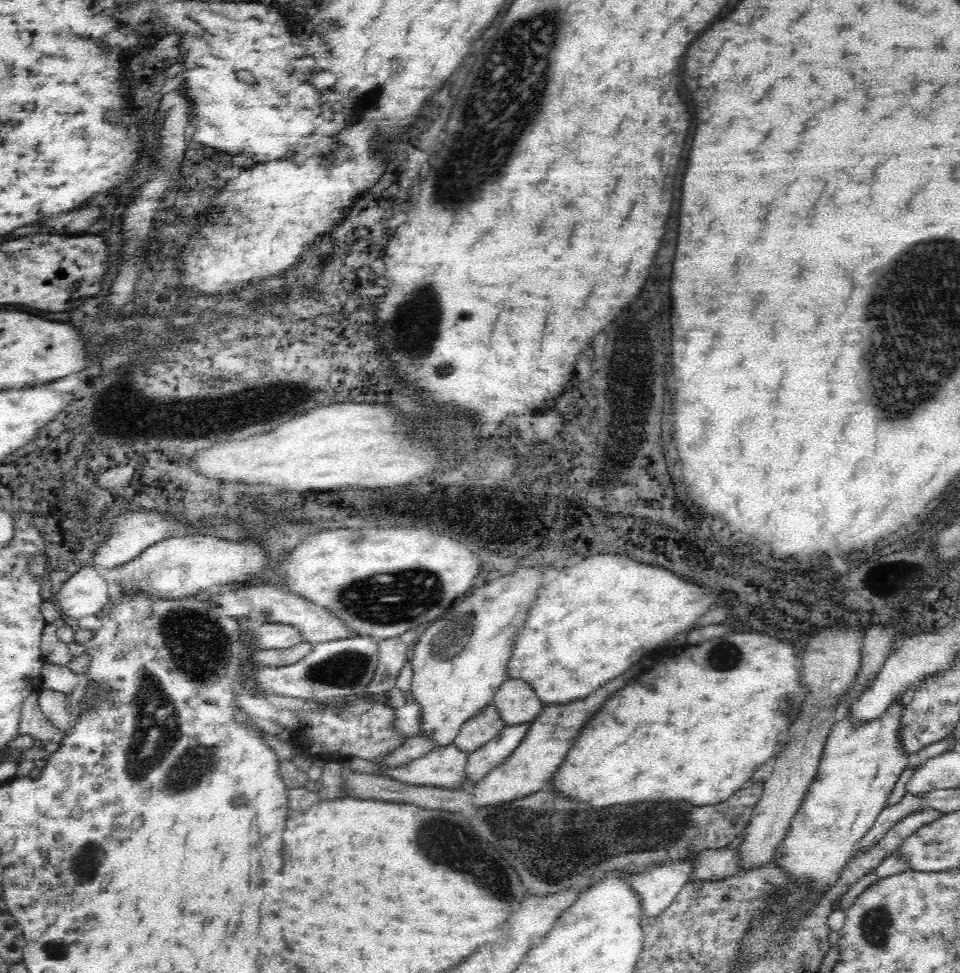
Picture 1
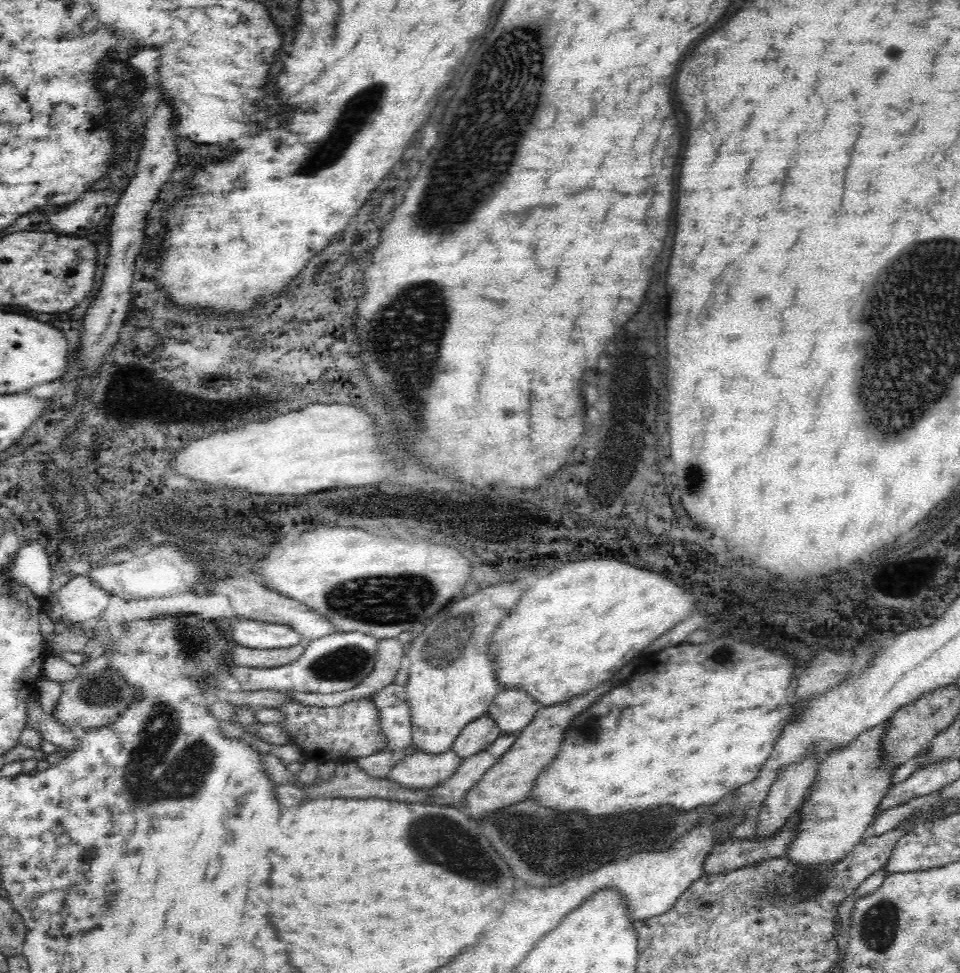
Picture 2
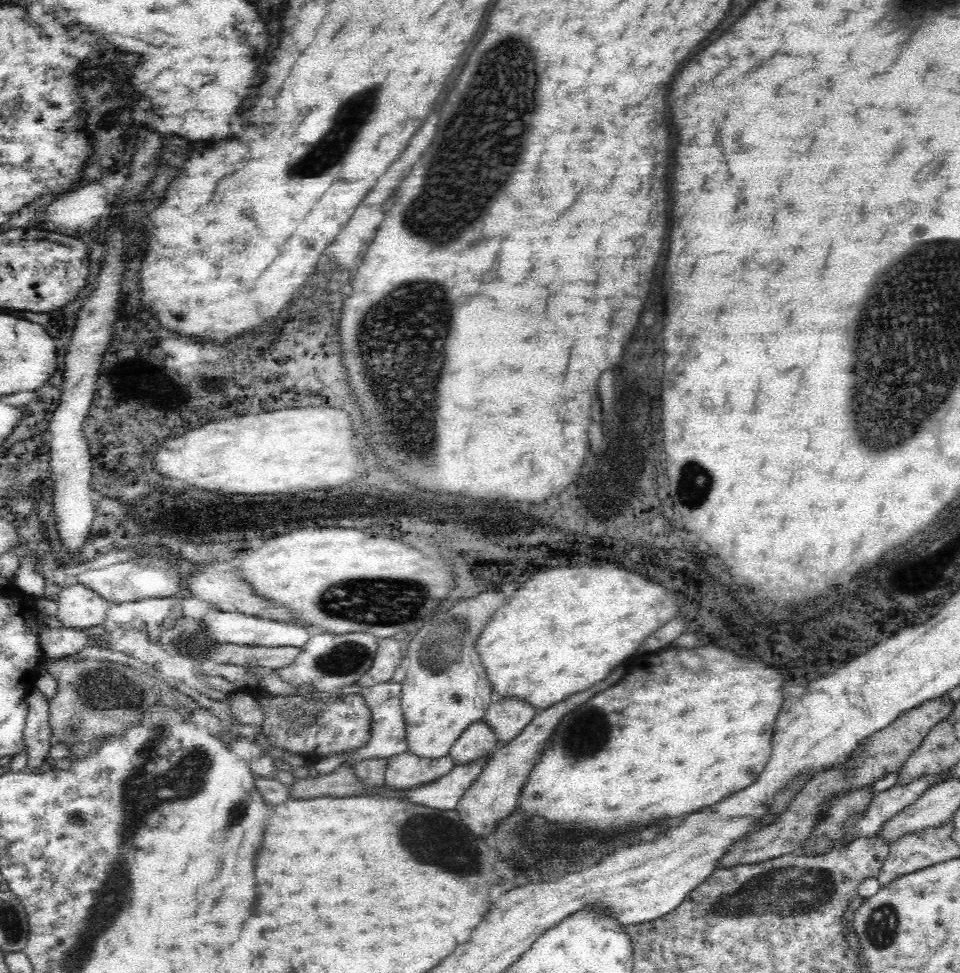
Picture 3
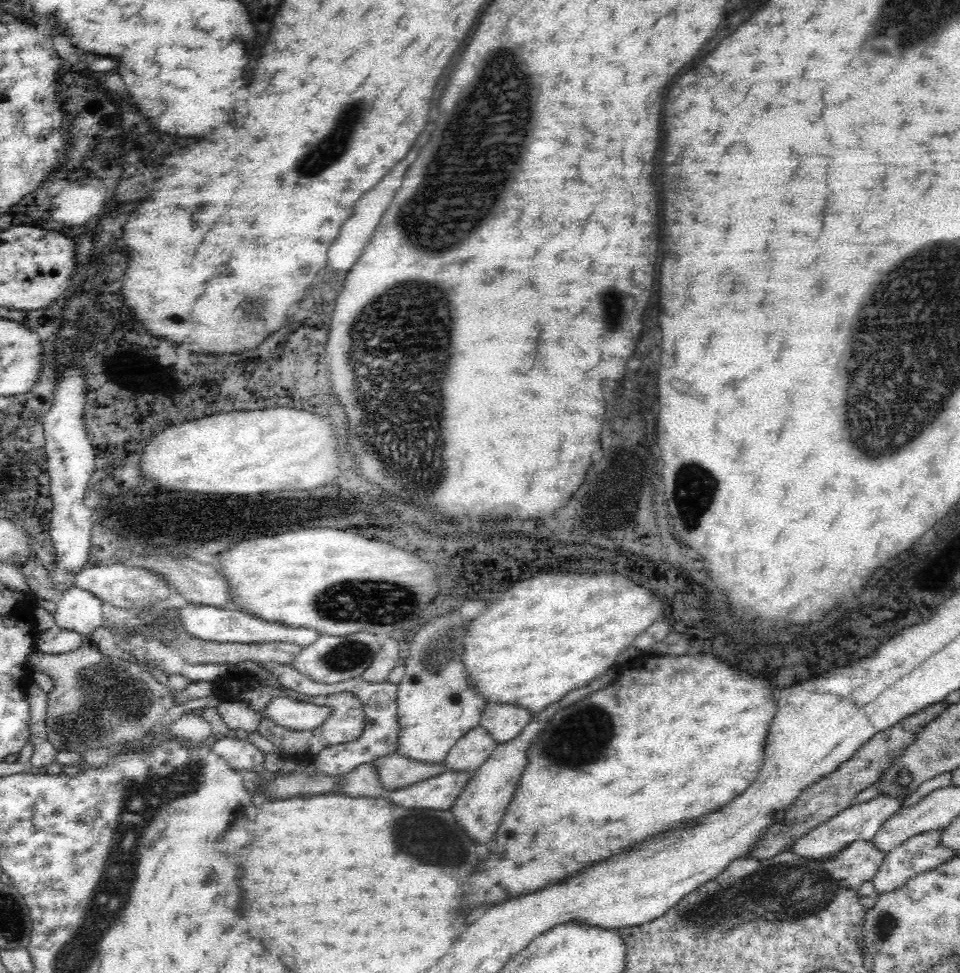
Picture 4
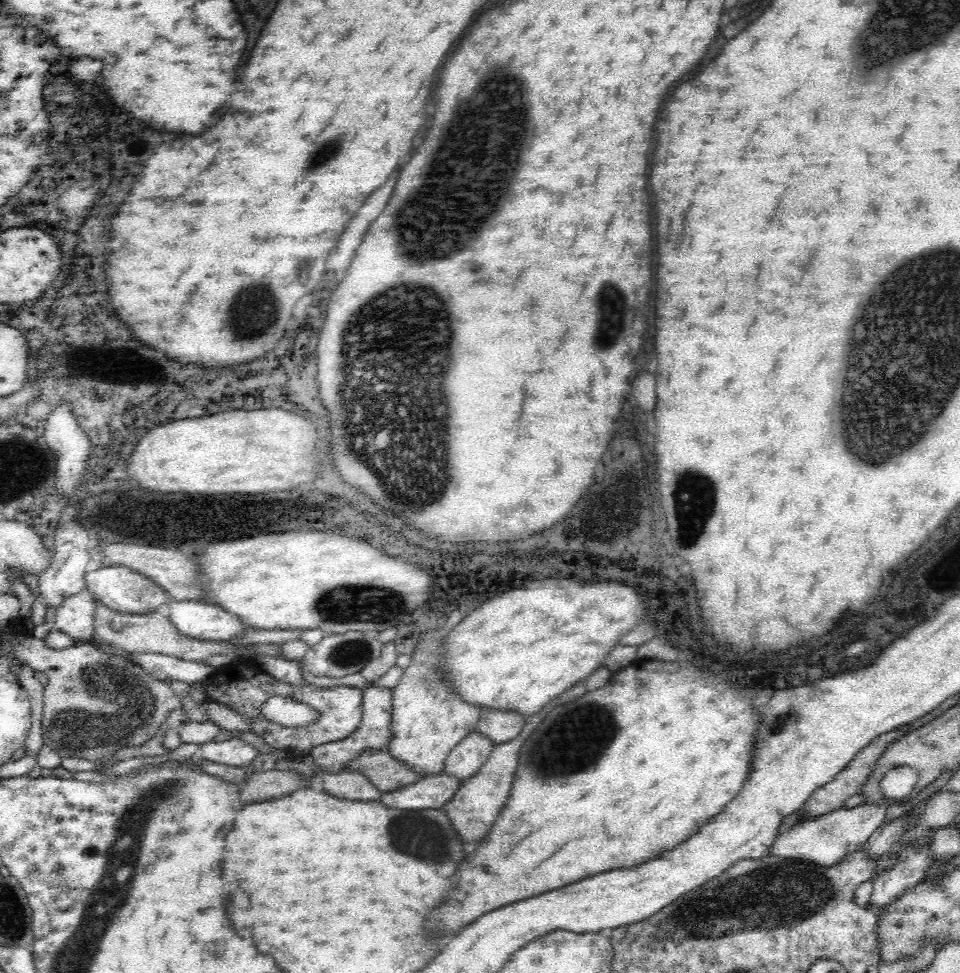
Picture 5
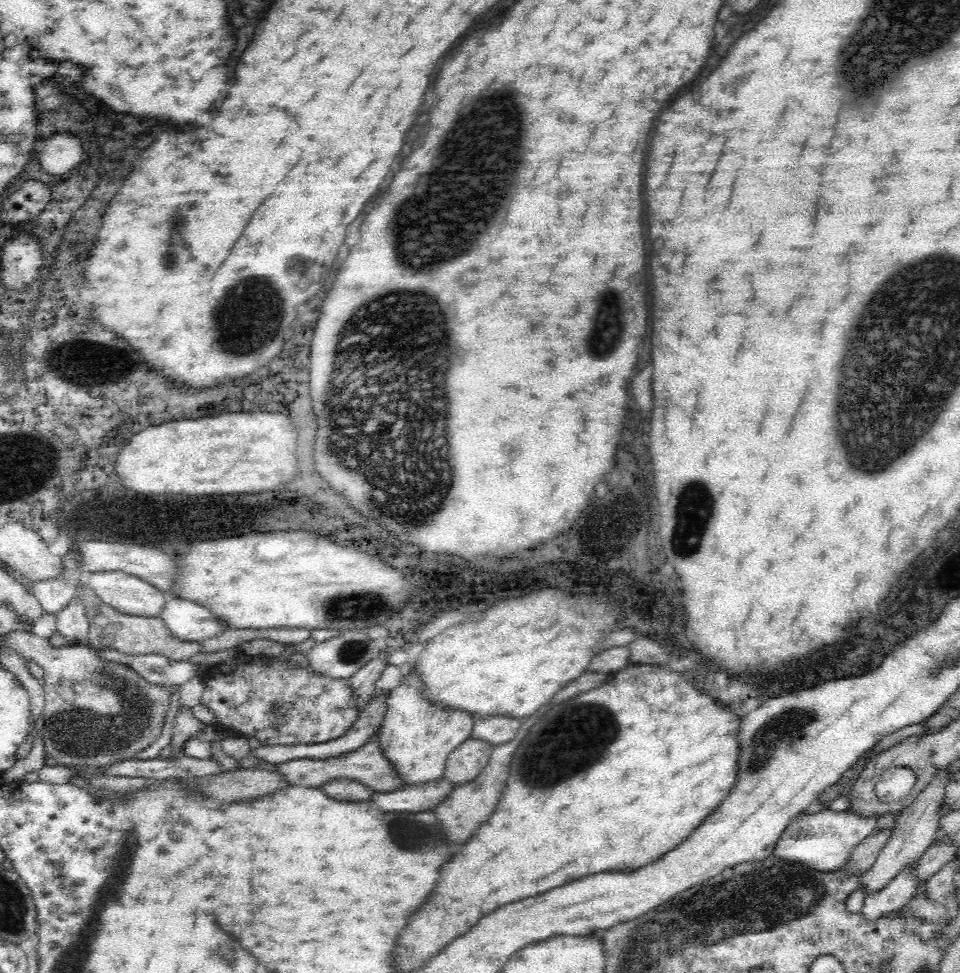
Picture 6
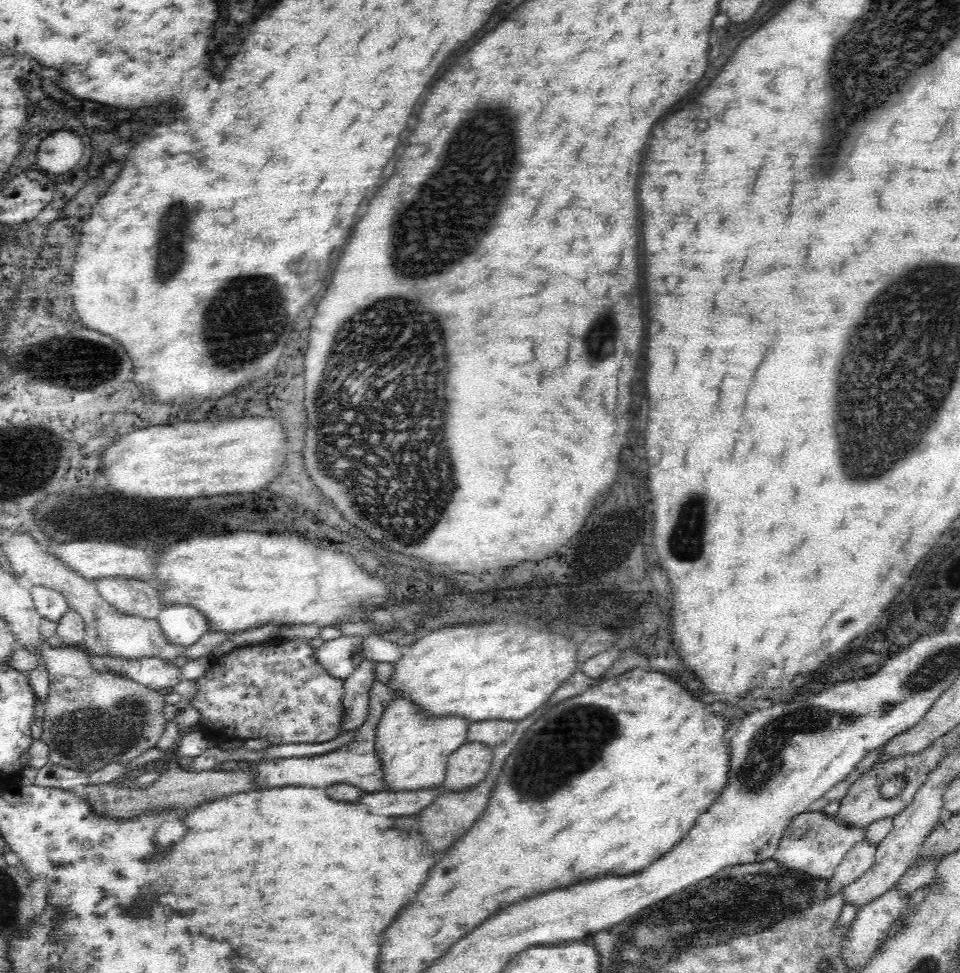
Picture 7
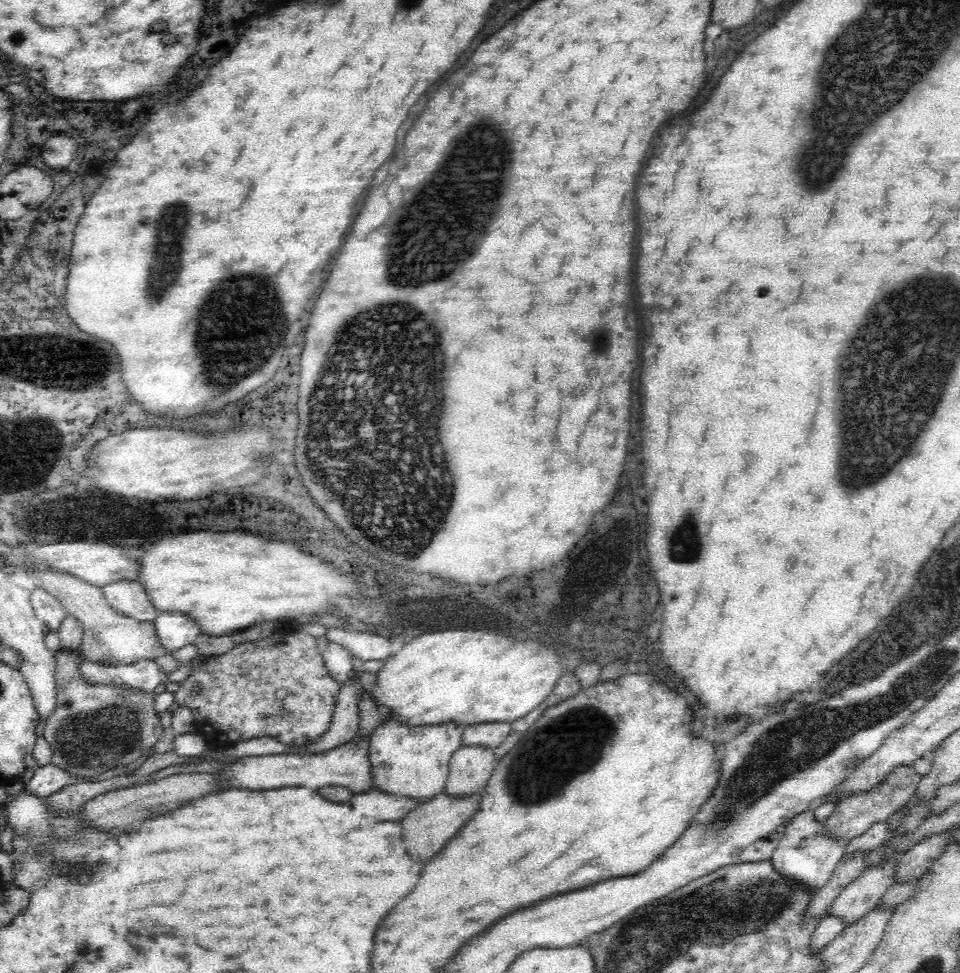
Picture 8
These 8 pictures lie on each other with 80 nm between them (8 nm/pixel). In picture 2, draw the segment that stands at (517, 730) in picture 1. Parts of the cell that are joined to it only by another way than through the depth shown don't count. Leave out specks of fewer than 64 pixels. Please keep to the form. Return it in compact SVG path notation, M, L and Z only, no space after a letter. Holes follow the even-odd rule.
M501 733L494 742L474 756L462 760L451 779L431 789L435 802L448 807L465 798L467 792L484 776L484 773L498 761L501 755L513 745L519 734Z

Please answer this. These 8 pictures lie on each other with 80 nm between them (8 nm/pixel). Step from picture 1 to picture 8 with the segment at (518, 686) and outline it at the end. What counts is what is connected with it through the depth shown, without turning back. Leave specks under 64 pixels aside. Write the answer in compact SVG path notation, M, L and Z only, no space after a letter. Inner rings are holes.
M504 722L478 723L467 725L462 733L461 744L464 746L482 745L495 749L510 734L510 724Z

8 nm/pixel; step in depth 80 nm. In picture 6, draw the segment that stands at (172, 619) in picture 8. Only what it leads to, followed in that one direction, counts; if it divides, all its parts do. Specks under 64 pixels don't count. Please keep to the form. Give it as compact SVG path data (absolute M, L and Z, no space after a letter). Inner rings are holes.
M178 596L168 598L160 616L167 630L186 642L201 643L229 629L228 625L213 616L210 609Z

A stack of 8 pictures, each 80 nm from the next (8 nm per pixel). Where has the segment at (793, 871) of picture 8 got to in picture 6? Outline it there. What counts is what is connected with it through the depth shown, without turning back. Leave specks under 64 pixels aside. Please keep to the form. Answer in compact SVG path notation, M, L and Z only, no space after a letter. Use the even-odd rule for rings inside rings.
M830 808L792 819L778 838L773 855L782 860L806 864L814 870L831 873L842 867L853 850L867 836L872 834L878 822L878 816L862 817L849 811L833 811Z

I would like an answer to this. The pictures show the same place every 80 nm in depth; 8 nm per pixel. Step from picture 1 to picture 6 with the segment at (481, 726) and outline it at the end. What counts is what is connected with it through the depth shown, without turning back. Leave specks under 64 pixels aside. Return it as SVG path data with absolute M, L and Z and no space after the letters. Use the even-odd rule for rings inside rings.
M467 738L448 755L443 777L455 786L474 780L488 764L493 748L479 738Z

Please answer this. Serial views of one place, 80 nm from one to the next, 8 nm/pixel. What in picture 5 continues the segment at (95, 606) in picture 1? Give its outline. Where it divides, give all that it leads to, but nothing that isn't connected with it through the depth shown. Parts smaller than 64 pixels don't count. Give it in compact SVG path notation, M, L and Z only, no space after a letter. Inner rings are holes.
M84 589L58 604L54 628L74 638L78 643L89 642L93 638L93 612L97 599Z

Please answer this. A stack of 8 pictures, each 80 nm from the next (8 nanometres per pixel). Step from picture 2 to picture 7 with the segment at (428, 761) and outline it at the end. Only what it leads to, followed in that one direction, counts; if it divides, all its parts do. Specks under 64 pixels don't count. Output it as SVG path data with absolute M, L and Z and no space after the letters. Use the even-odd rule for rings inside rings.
M374 681L370 689L370 702L368 703L368 716L364 724L357 730L355 739L349 744L330 751L323 755L304 758L264 759L260 764L254 764L252 774L258 780L260 788L303 786L315 789L324 789L334 784L351 784L357 786L365 793L388 790L384 781L383 766L375 751L375 736L377 723L380 722L384 708L393 698L397 698L395 691L389 685Z

